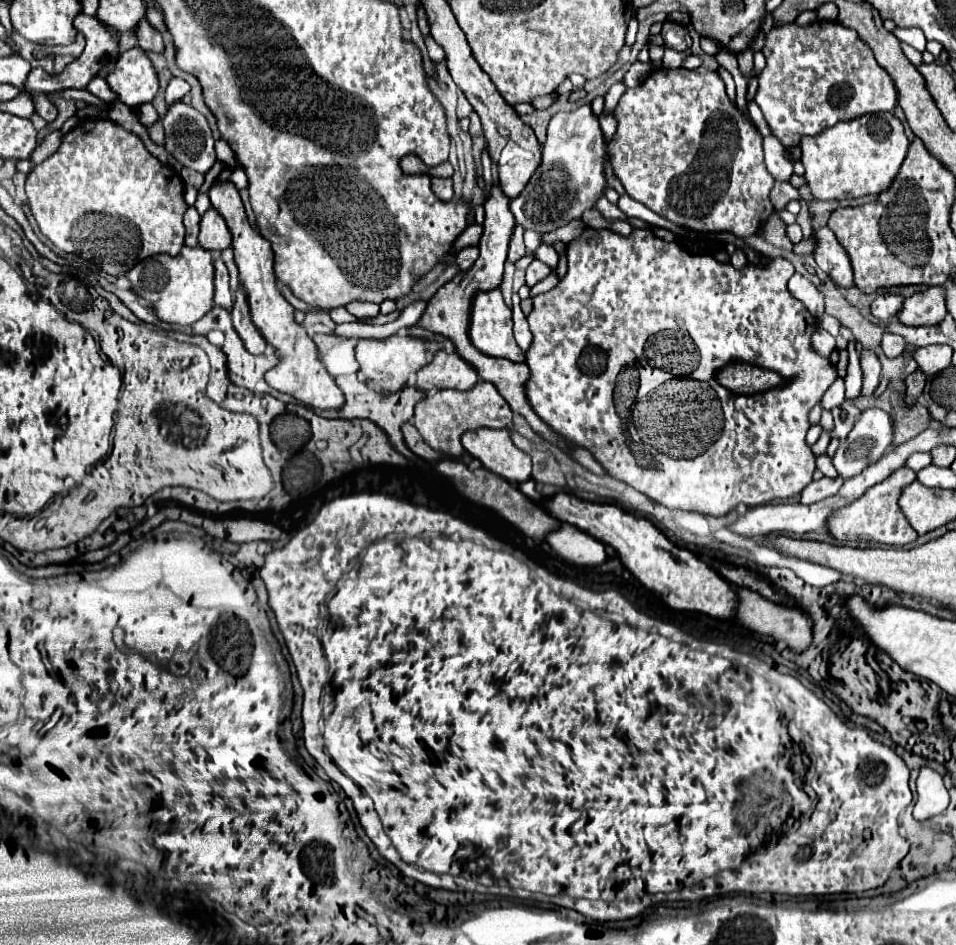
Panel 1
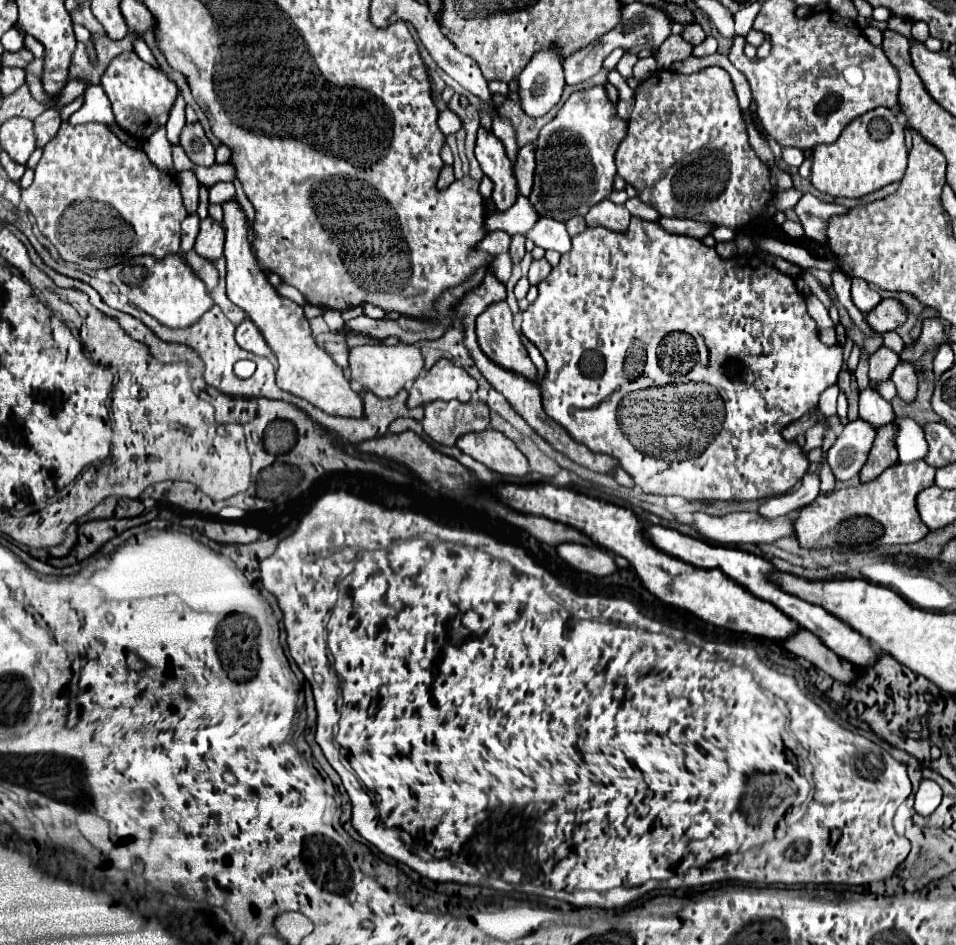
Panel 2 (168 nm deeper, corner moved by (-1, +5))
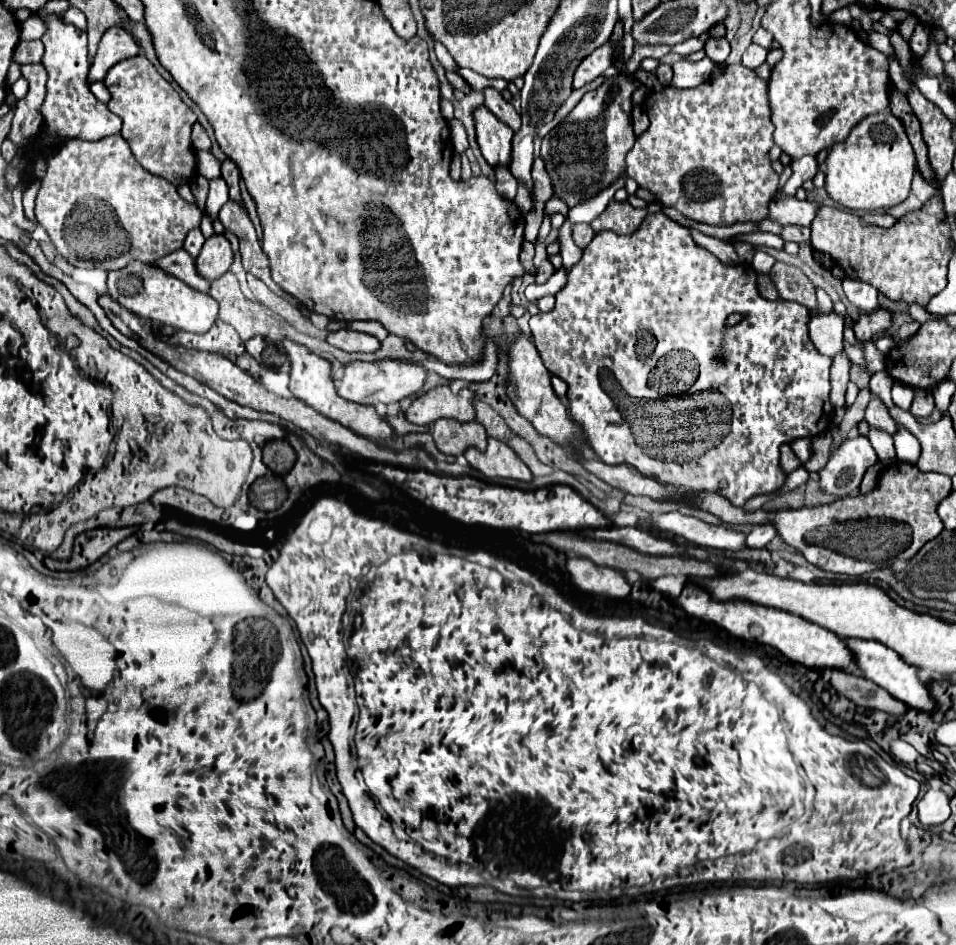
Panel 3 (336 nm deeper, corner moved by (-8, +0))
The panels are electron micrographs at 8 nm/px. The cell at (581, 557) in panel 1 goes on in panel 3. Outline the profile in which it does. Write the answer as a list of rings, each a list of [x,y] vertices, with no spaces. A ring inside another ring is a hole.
[[[571,558],[567,562],[573,584],[587,594],[599,594],[609,598],[625,598],[631,590],[627,580],[617,572],[603,566],[595,566],[587,558]]]

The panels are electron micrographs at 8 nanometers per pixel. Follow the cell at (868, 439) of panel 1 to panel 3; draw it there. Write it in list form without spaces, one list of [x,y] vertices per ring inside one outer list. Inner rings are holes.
[[[865,436],[845,440],[831,452],[825,468],[819,472],[819,490],[845,498],[857,492],[861,478],[869,466],[877,462],[877,454]]]

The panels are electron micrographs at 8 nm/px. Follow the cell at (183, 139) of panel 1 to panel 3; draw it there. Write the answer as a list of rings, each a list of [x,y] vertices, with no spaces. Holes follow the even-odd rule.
[[[197,152],[197,168],[199,168],[199,174],[207,180],[221,176],[221,164],[213,158],[211,152]]]

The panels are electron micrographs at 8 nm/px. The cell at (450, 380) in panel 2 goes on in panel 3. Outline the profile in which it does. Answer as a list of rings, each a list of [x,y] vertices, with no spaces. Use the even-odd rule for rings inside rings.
[[[439,386],[413,400],[405,416],[409,422],[419,426],[431,426],[439,418],[471,422],[475,418],[473,398],[475,394],[467,388],[461,390],[459,394],[453,394],[449,386]]]

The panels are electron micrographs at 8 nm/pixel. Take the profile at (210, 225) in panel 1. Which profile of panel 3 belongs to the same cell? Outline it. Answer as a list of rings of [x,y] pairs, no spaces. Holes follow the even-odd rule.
[[[213,234],[201,248],[199,256],[195,258],[195,266],[199,270],[199,276],[207,278],[209,282],[215,278],[221,278],[223,272],[231,268],[233,262],[233,250],[225,236]]]

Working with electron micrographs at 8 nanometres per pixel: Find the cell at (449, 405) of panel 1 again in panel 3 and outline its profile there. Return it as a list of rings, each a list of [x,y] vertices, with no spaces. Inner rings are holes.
[[[437,420],[433,424],[433,440],[443,454],[459,456],[467,448],[487,448],[487,432],[479,422],[455,422],[455,420]]]

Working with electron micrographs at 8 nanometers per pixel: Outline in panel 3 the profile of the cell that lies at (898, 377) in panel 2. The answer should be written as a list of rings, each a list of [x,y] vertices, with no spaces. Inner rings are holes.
[[[915,390],[915,400],[911,406],[911,414],[915,418],[927,418],[935,408],[933,394],[929,390]]]

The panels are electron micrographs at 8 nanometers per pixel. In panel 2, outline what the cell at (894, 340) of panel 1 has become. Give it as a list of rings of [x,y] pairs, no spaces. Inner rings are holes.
[[[882,345],[874,355],[870,355],[870,379],[874,381],[890,379],[890,373],[898,363],[900,363],[900,357],[892,349]]]

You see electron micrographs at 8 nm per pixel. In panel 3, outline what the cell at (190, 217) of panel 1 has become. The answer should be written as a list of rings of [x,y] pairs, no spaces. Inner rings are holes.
[[[195,228],[195,230],[191,230],[191,232],[187,234],[183,248],[191,254],[191,258],[197,258],[197,254],[199,254],[199,250],[201,250],[203,242],[205,242],[205,238],[203,238],[201,230],[199,230],[199,228]]]

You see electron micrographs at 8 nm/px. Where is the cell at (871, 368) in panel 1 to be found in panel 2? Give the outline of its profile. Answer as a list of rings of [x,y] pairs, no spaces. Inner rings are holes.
[[[876,381],[876,383],[872,383],[872,385],[876,387],[876,391],[878,391],[886,401],[890,401],[890,399],[896,395],[896,387],[894,387],[892,381]]]

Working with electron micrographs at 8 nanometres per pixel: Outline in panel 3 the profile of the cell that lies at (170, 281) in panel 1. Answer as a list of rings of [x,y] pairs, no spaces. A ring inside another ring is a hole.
[[[131,262],[121,270],[109,270],[107,294],[137,316],[149,318],[163,326],[171,326],[175,330],[185,330],[195,334],[207,332],[217,320],[217,312],[219,312],[219,304],[209,294],[197,292],[179,278],[169,276],[163,270],[157,270],[155,266],[143,262]]]

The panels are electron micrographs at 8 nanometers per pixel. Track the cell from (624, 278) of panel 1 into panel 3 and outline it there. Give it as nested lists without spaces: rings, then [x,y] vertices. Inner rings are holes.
[[[663,212],[647,214],[641,226],[633,234],[627,234],[627,236],[617,236],[615,232],[595,234],[591,244],[583,250],[583,258],[569,270],[567,286],[555,298],[557,302],[551,312],[531,316],[529,324],[533,332],[533,342],[547,370],[553,376],[559,376],[561,380],[567,382],[569,414],[575,422],[581,424],[587,436],[589,448],[593,448],[599,460],[607,464],[631,464],[643,476],[655,478],[657,482],[683,486],[687,490],[721,492],[733,506],[743,506],[749,498],[759,496],[759,494],[771,494],[783,486],[785,474],[779,468],[779,448],[783,444],[791,444],[797,438],[815,438],[831,426],[831,420],[833,420],[833,406],[829,402],[831,358],[819,354],[809,338],[809,332],[807,332],[807,320],[811,318],[809,310],[795,302],[787,302],[787,300],[769,302],[761,298],[757,290],[757,272],[751,266],[721,264],[717,256],[713,256],[709,250],[693,242],[689,228],[683,228],[677,222],[669,220]],[[735,312],[741,314],[741,322],[731,328],[725,328],[725,320]],[[655,368],[657,368],[657,386],[649,386],[649,376],[651,376],[651,370]],[[623,392],[629,398],[659,400],[659,402],[621,402],[625,400]]]

